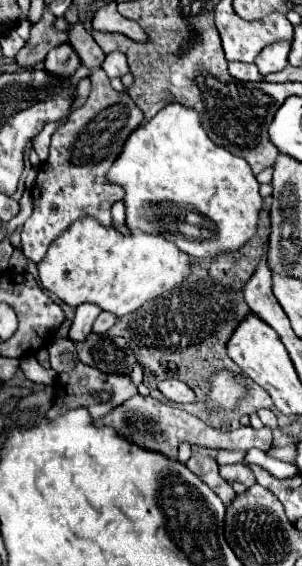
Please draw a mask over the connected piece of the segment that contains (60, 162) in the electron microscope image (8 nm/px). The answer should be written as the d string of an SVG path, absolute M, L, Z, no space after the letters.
M84 22L72 24L70 44L78 52L82 64L90 70L92 90L84 106L76 108L68 118L68 124L60 126L52 134L50 156L38 170L38 180L34 186L34 210L22 228L22 252L26 258L40 262L50 244L70 228L82 216L96 218L102 226L112 226L110 208L114 202L122 200L124 190L116 184L108 184L104 180L112 160L120 154L120 144L128 138L128 132L142 122L142 110L130 100L126 92L116 92L110 86L106 72L102 70L102 62L106 52L96 44L90 32L84 28Z

